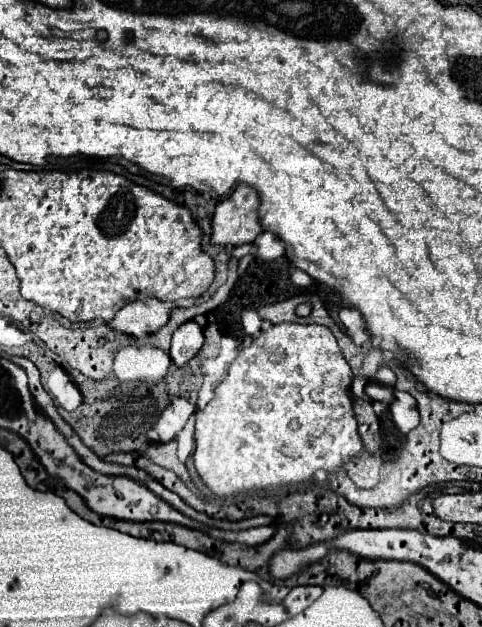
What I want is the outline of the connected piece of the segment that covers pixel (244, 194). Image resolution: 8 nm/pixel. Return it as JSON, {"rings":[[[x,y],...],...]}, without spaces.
{"rings":[[[239,184],[235,192],[221,200],[213,214],[211,244],[251,244],[263,232],[259,224],[259,194],[247,184]]]}

